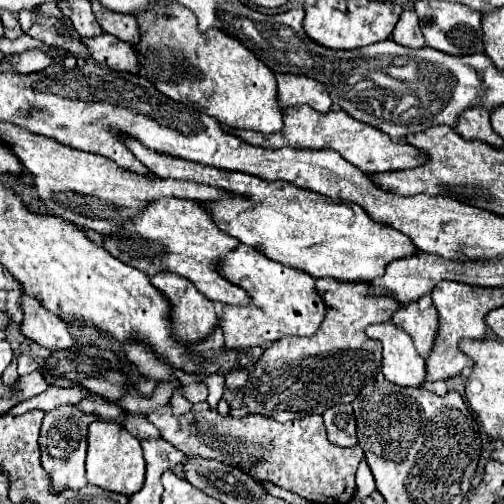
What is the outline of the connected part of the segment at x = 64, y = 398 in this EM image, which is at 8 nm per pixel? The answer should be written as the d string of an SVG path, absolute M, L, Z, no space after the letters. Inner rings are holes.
M50 386L46 392L30 398L30 400L24 400L16 406L12 406L8 410L8 414L14 414L14 416L20 416L20 414L26 414L34 408L42 408L42 410L56 410L64 404L76 404L78 400L82 400L82 392L86 392L84 388L56 388L56 386Z

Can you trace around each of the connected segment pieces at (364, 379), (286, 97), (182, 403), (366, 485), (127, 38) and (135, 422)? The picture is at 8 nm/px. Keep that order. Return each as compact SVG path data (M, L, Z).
M318 278L316 290L324 298L328 306L328 314L324 322L320 324L320 330L314 336L290 336L274 342L270 348L264 350L264 354L258 358L252 378L244 388L244 404L256 412L270 416L278 422L288 422L302 418L306 414L324 414L324 410L342 404L342 402L354 402L360 394L360 390L376 380L376 374L382 370L382 348L378 340L372 340L366 336L366 326L374 322L388 322L392 320L392 314L402 308L402 304L390 296L374 296L370 294L368 284L356 284L356 282L336 282L332 278Z
M276 74L276 80L278 80L278 100L284 108L308 104L318 112L330 110L332 100L324 84L294 74Z
M178 384L178 386L176 386L176 390L174 390L172 398L170 398L170 406L172 406L174 416L184 416L184 412L188 414L188 412L192 410L192 404L184 398L184 394L182 394L180 390L182 390L182 384Z
M362 460L360 462L360 468L358 468L358 474L356 474L356 498L358 500L364 500L370 492L376 490L376 484L374 484L374 476L370 472L370 466Z
M92 2L92 12L98 20L98 24L112 36L124 40L124 42L140 42L140 26L136 22L134 14L118 14L108 8L104 8L100 2Z
M128 414L128 418L118 418L116 422L120 422L122 426L126 426L126 430L130 430L130 434L134 434L138 440L162 438L160 430L158 430L156 426L152 426L152 422L148 422L146 416L140 416L140 414Z

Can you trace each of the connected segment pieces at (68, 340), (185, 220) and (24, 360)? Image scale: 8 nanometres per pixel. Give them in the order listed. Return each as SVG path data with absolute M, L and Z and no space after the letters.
M24 294L22 310L24 310L24 320L22 320L24 336L50 350L74 346L74 340L68 332L68 324L60 322L60 318L56 318L54 314L48 314L48 310L44 310L44 306L36 302L36 298Z
M160 198L150 202L148 208L134 218L132 222L124 222L122 228L106 236L104 248L124 264L146 272L148 276L156 272L176 272L196 284L196 288L206 294L206 298L214 302L248 306L252 298L240 286L228 282L220 272L218 264L224 256L228 256L234 248L240 246L240 240L228 236L216 226L216 220L208 214L204 206L196 200L176 200L176 198Z
M20 354L18 356L18 374L26 376L26 374L30 374L34 370L38 370L38 362L28 354Z

